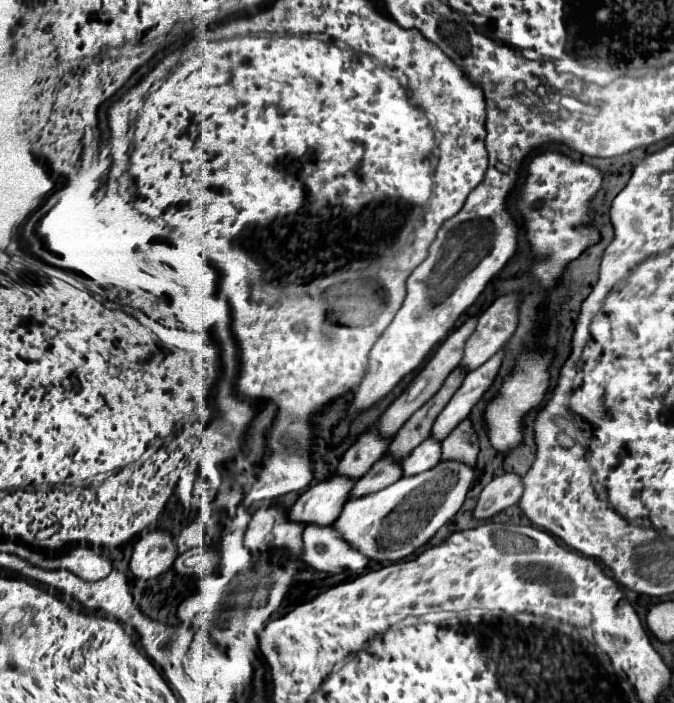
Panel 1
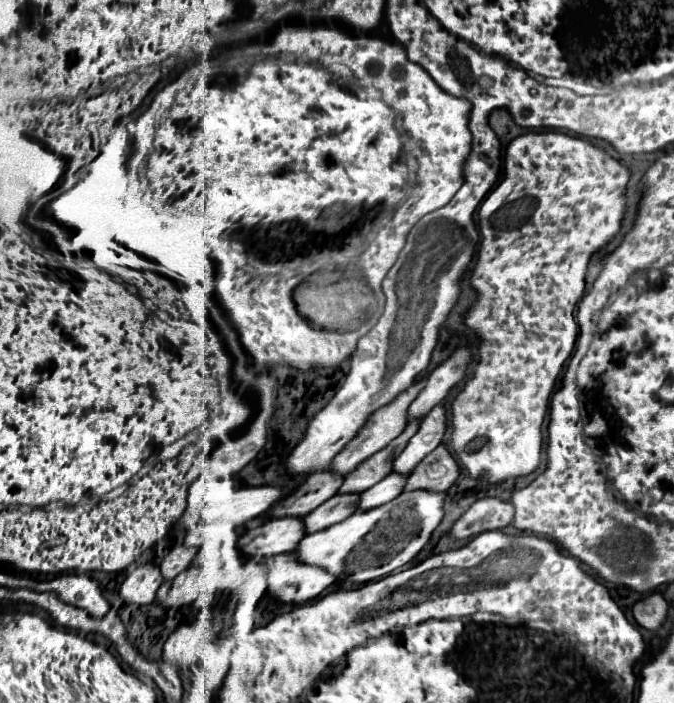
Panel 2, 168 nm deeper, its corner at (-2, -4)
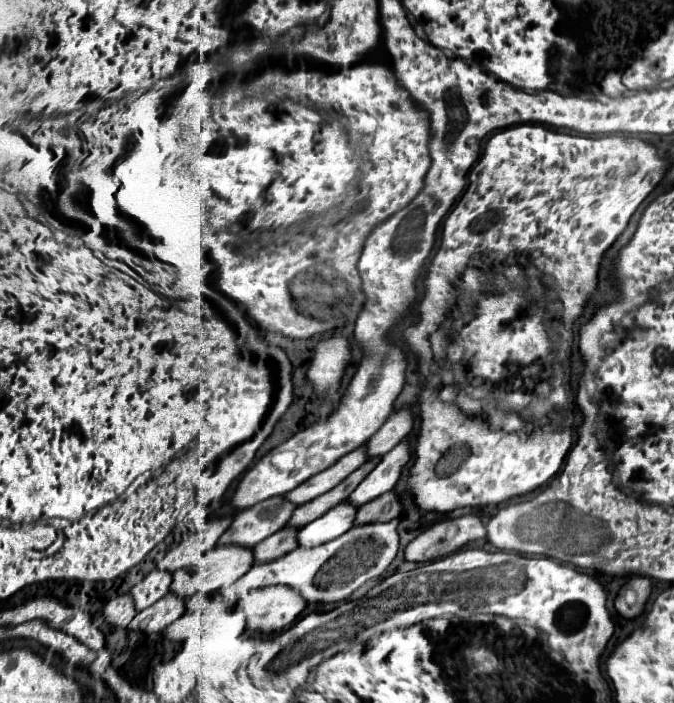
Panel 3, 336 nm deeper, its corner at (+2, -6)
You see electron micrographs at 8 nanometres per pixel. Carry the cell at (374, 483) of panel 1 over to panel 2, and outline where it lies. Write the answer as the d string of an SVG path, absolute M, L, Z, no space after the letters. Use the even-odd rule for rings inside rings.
M339 493L319 505L307 517L307 533L315 533L319 529L335 525L337 521L347 519L353 513L353 507L357 507L357 499L359 493Z

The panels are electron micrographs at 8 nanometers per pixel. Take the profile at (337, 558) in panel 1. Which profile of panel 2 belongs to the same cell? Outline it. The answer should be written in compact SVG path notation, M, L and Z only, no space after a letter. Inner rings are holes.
M287 551L273 559L267 591L283 603L305 603L315 599L337 579L339 577L327 569L319 565L307 565L299 561L293 551Z

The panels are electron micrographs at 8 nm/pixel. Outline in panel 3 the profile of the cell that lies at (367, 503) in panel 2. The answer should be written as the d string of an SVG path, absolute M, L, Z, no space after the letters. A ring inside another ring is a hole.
M343 501L335 509L327 511L323 517L319 517L319 519L311 521L309 525L305 525L303 529L299 529L297 547L311 549L311 547L319 547L327 541L337 539L339 535L349 531L353 517L355 517L355 509L347 509L347 501Z

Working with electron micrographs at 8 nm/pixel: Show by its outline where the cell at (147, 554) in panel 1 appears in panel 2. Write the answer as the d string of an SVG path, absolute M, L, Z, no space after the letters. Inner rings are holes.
M141 565L121 585L121 597L127 603L147 605L155 599L159 585L163 583L163 573L157 565Z

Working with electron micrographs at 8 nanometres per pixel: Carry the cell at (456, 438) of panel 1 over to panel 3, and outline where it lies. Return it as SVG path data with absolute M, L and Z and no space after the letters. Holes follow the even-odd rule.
M389 491L383 497L377 497L375 501L369 501L367 505L363 505L363 509L359 509L355 515L353 527L369 525L369 523L385 523L399 517L399 513L401 513L399 499L393 491Z

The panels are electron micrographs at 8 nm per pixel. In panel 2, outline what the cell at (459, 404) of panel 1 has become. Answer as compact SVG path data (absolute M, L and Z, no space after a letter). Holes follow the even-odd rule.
M445 403L435 405L425 421L419 427L419 433L413 435L413 439L409 441L409 445L405 447L405 451L395 459L393 463L393 471L399 473L411 473L425 455L429 455L441 441L447 429L447 415L445 415Z

